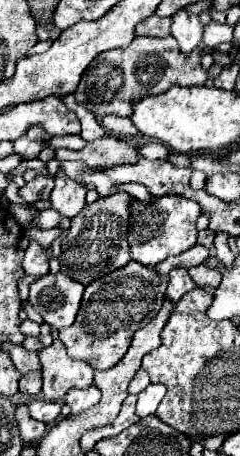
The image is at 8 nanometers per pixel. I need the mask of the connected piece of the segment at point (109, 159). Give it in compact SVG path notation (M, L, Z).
M113 136L97 138L97 140L89 142L83 150L77 150L77 152L63 150L63 148L55 150L55 152L57 152L59 162L81 160L93 170L105 170L105 168L113 168L119 164L137 164L141 158L139 150L133 144L113 138Z

